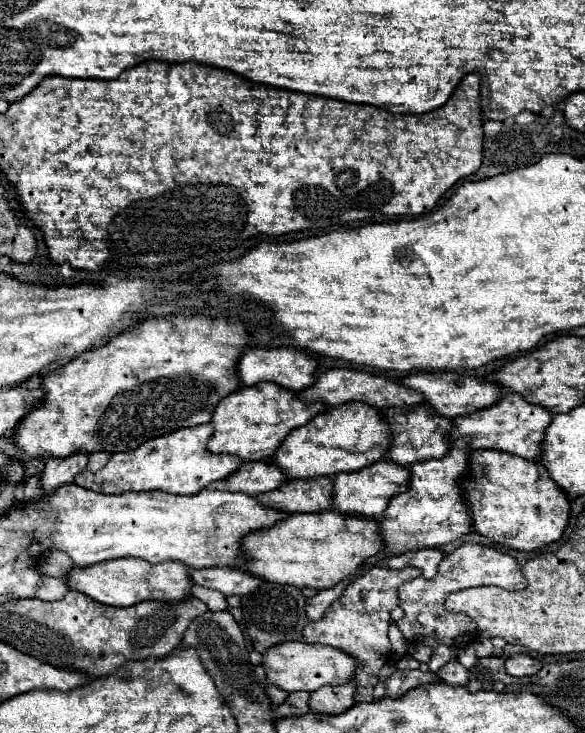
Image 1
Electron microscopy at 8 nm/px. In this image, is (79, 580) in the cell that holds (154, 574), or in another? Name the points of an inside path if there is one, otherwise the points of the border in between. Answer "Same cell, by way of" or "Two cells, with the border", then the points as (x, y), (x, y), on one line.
Same cell, by way of (136, 580)

